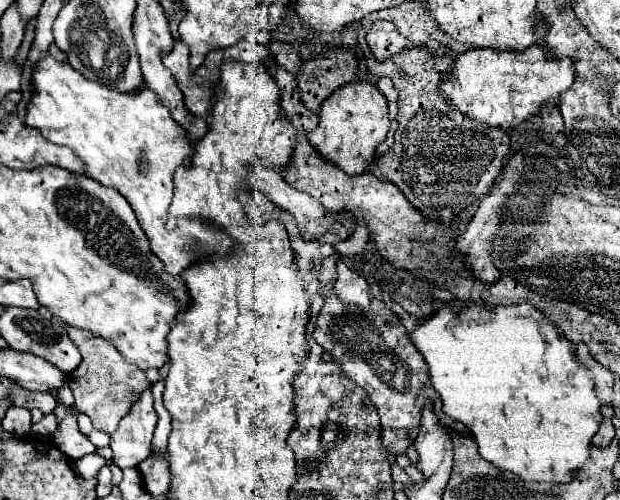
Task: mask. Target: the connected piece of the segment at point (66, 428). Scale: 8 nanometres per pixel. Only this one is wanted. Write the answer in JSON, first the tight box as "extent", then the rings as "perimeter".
{"extent":[53,413,95,459],"perimeter":[[[69,413],[55,429],[55,435],[53,435],[53,443],[71,459],[81,459],[89,453],[95,453],[95,445],[87,439],[87,435],[83,435],[79,431],[79,425],[77,425],[77,419]]]}

